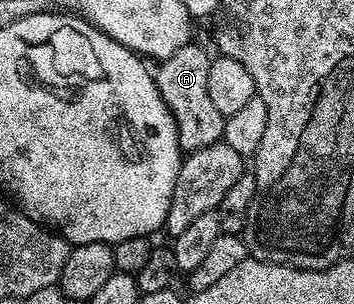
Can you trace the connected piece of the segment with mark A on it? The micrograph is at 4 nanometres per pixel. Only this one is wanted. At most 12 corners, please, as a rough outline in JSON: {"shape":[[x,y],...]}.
{"shape":[[198,43],[181,46],[154,73],[184,153],[223,138]]}

